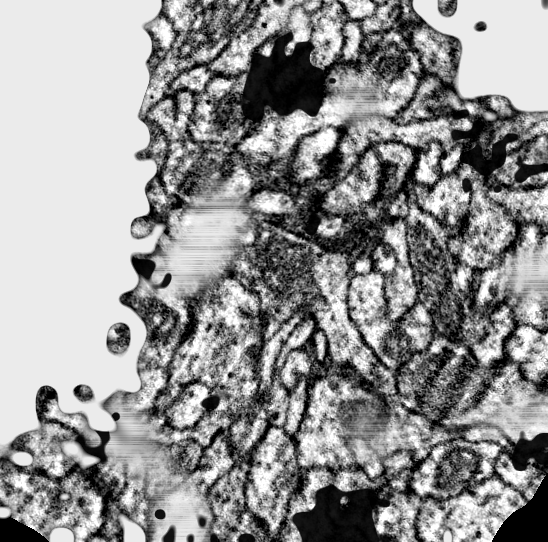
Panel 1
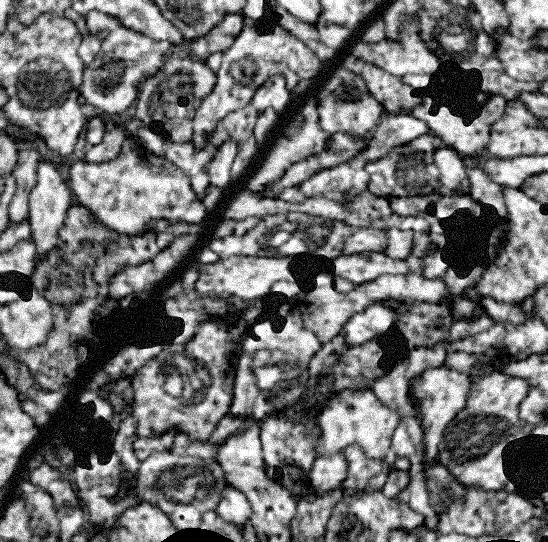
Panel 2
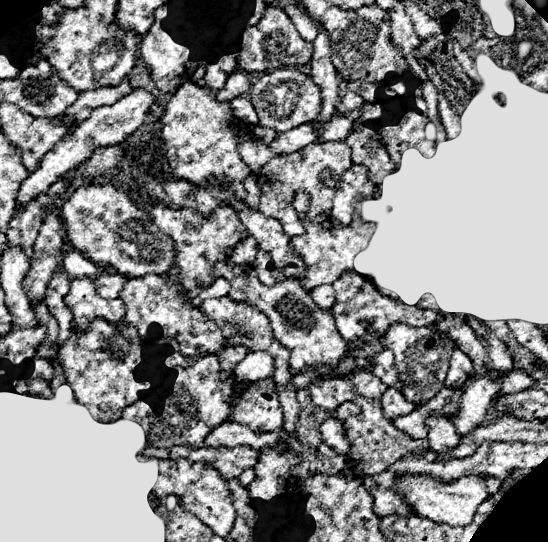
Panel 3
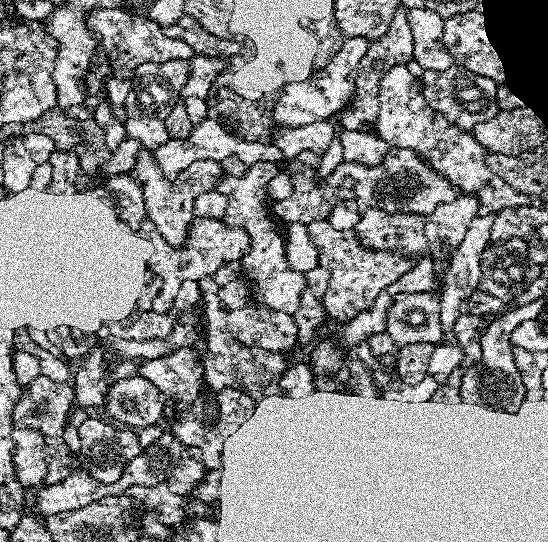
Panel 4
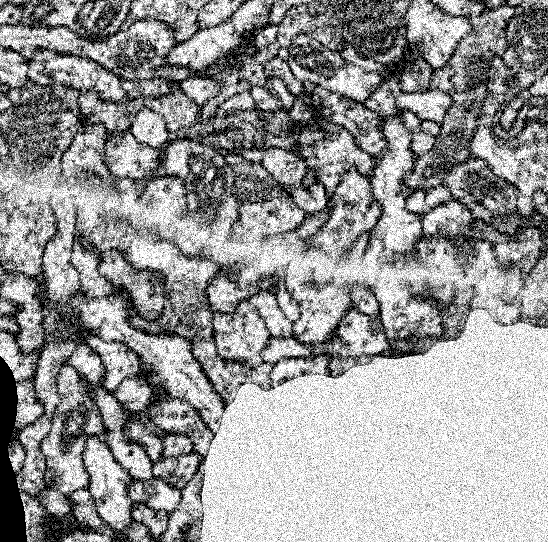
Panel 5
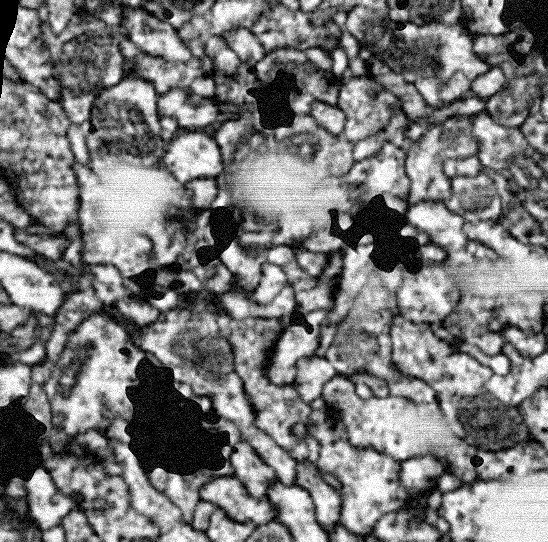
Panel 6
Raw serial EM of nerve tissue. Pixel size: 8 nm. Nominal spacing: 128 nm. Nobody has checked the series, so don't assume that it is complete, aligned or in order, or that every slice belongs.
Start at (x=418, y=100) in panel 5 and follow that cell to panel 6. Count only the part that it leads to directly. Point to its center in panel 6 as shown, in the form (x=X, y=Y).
(x=486, y=86)

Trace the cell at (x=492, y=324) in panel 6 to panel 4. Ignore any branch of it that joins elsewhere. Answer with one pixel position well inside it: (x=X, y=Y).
(x=203, y=70)

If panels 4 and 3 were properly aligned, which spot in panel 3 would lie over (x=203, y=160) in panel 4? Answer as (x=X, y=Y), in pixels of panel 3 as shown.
(x=344, y=346)

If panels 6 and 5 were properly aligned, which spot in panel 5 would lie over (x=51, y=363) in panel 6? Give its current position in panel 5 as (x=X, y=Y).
(x=47, y=432)

